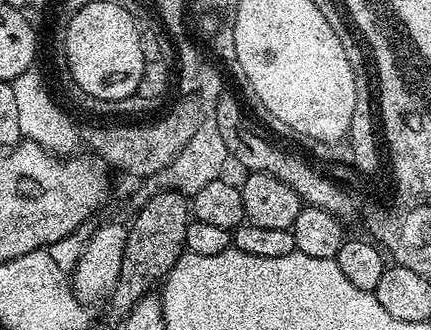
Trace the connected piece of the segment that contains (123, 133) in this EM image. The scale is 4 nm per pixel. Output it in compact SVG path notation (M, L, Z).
M182 97L182 100L167 113L163 119L150 123L147 127L114 127L107 133L102 127L90 127L80 135L95 156L101 157L115 172L136 174L138 178L148 177L168 166L180 153L188 141L195 136L197 127L202 125L204 108L194 97Z

